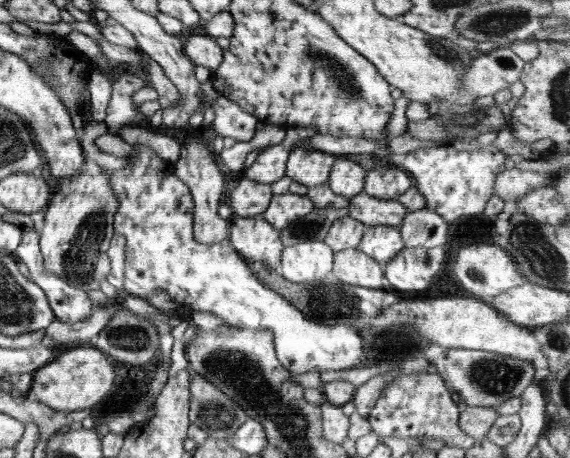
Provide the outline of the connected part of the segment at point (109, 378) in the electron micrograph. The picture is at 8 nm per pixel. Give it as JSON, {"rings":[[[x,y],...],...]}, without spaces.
{"rings":[[[94,346],[63,351],[44,367],[32,373],[33,382],[29,396],[56,411],[79,412],[92,409],[112,389],[116,379],[113,359]]]}

